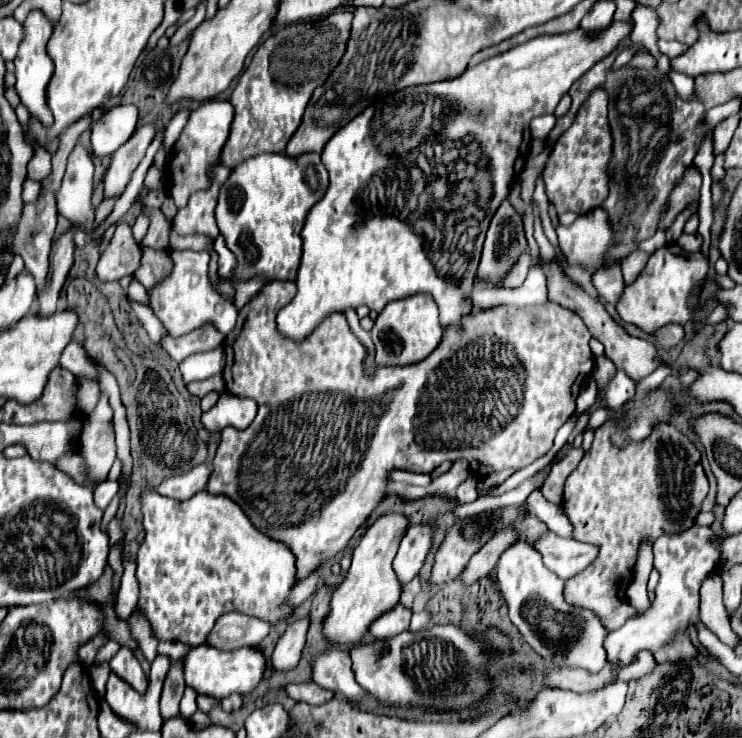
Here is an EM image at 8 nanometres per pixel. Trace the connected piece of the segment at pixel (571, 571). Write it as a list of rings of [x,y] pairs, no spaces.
[[[552,533],[540,535],[540,539],[536,539],[532,545],[544,557],[544,565],[562,579],[570,579],[584,571],[598,555],[596,545],[578,543],[570,537],[558,537]]]

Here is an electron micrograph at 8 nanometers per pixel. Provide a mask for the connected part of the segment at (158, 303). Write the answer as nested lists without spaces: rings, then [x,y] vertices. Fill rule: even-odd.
[[[172,251],[174,271],[166,277],[160,285],[156,285],[148,297],[154,309],[154,315],[162,321],[164,329],[172,337],[180,337],[200,329],[204,325],[214,325],[222,335],[228,335],[236,325],[236,307],[226,303],[210,285],[208,281],[208,253],[194,253],[194,251]]]

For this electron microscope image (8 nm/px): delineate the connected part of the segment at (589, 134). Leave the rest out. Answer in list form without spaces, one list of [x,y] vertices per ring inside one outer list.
[[[596,89],[580,107],[572,127],[562,133],[545,164],[543,180],[550,185],[550,203],[558,213],[574,211],[578,215],[598,207],[608,195],[608,161],[612,155],[612,137],[608,125],[608,93]]]

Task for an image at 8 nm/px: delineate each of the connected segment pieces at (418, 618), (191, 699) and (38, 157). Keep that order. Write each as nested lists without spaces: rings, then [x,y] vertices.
[[[423,611],[422,613],[417,615],[413,613],[408,630],[411,632],[417,632],[419,630],[429,628],[429,626],[430,626],[430,614],[426,611]]]
[[[186,687],[183,697],[180,701],[180,714],[184,719],[190,719],[197,711],[196,703],[197,693],[191,687]]]
[[[42,147],[34,149],[34,157],[28,163],[28,177],[32,181],[42,181],[50,173],[50,153]]]

